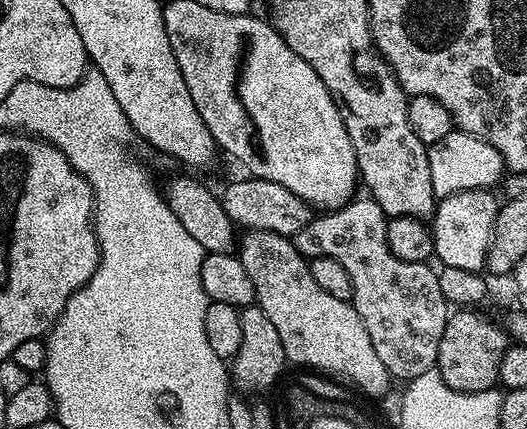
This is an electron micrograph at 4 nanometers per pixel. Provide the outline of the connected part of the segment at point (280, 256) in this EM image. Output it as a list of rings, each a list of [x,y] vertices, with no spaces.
[[[245,230],[236,245],[236,255],[252,279],[254,300],[268,315],[284,343],[284,355],[293,365],[307,365],[322,373],[335,373],[363,389],[370,397],[382,397],[390,389],[392,378],[380,363],[360,315],[350,301],[335,299],[316,283],[310,261],[296,251],[293,240],[272,231]]]

